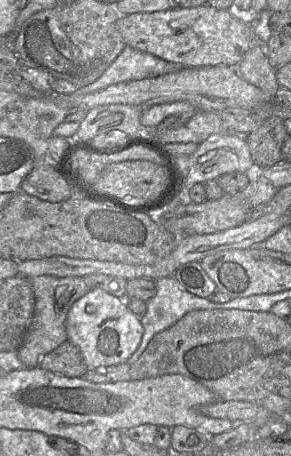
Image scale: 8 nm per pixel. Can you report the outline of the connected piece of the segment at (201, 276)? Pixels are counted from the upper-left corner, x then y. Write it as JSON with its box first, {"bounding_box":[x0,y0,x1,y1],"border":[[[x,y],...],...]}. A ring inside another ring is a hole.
{"bounding_box":[173,262,218,298],"border":[[[188,262],[180,265],[174,271],[173,277],[188,292],[202,298],[209,298],[218,289],[200,262]]]}

